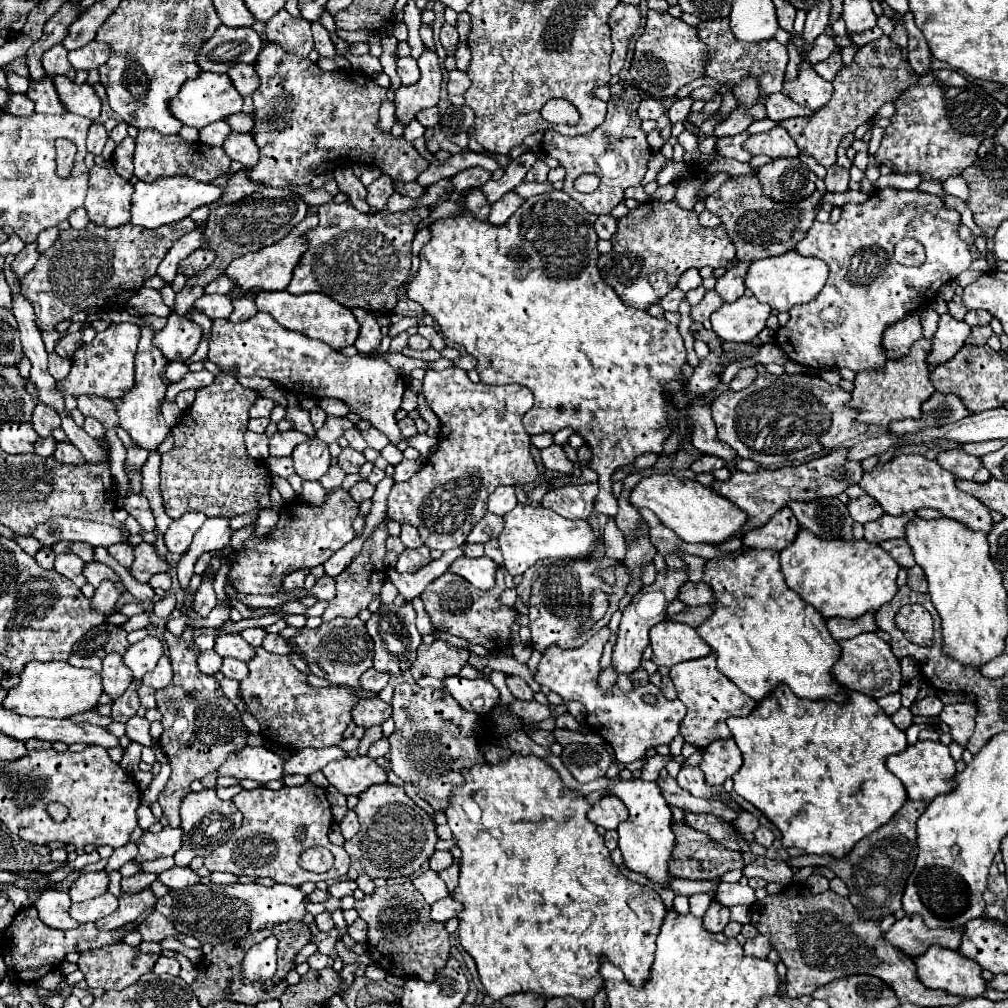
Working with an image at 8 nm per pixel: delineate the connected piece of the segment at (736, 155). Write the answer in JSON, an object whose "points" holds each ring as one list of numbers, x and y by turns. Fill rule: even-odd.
{"points":[[741,133,741,135,733,135,733,137,721,137,721,139,717,139,715,149,723,157,731,157,731,159,747,163,751,159,751,155,741,147,747,137,749,137,749,133]]}

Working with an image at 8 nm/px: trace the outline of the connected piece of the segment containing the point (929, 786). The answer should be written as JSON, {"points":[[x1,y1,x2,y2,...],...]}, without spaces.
{"points":[[917,741,915,745,909,745,903,753,889,755,887,769,901,779,901,783,907,789,909,799,921,799,925,803,931,803,937,795,947,793,953,789,953,781,947,775,957,773,955,761,949,755,949,749,941,741]]}

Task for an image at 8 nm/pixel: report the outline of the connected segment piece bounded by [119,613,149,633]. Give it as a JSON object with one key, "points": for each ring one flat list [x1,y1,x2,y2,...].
{"points":[[141,613,141,615,135,615,135,617,127,619,127,623,119,625,119,627,125,629,127,633,131,633,131,631,135,631,135,629,143,629,143,627,147,627,147,623,149,623,149,613]]}

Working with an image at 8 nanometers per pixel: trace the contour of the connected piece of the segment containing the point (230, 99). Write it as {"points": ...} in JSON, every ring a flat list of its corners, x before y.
{"points":[[201,71,195,79,187,79,185,85,181,85,181,91,177,97,169,99,169,111,173,111,175,119,179,119,183,125,203,129,205,125,225,119,231,113,241,111,243,97,233,87,229,75,225,73,205,73]]}

